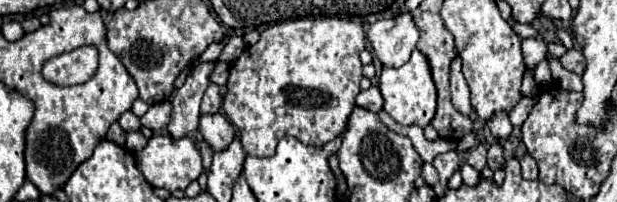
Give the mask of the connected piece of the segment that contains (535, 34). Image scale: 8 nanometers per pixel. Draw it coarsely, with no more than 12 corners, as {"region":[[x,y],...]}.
{"region":[[514,24],[520,38],[542,40],[542,34],[530,24]]}

